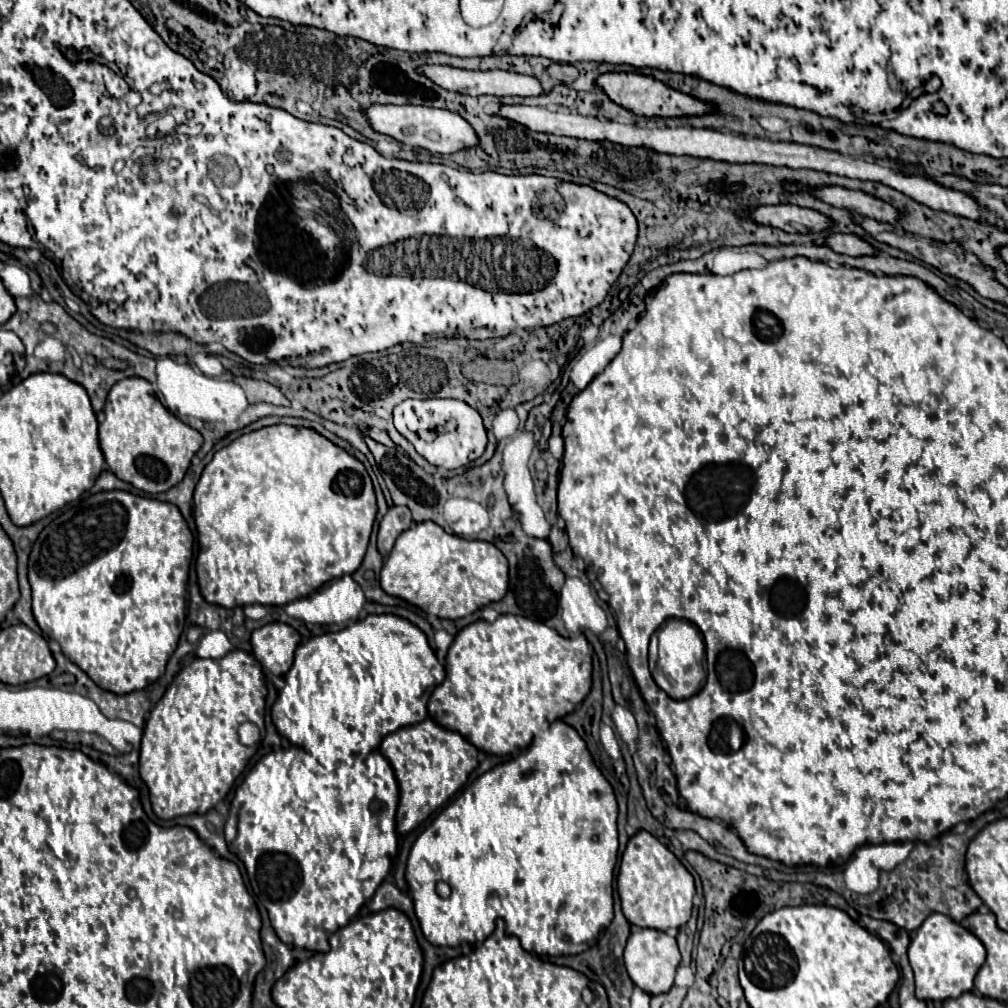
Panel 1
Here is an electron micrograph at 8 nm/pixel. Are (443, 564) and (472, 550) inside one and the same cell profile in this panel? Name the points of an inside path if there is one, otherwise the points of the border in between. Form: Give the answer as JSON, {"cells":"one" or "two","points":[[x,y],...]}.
{"cells":"one","points":[[444,558],[445,542]]}

